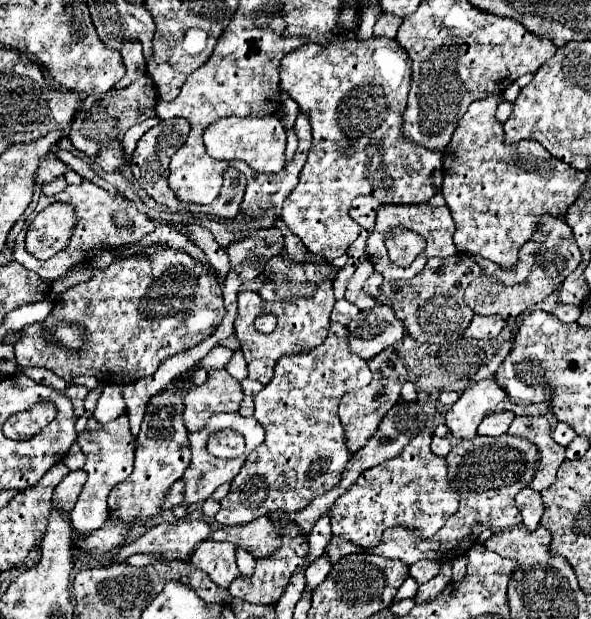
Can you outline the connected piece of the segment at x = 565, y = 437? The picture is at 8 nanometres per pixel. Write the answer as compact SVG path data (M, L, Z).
M557 423L557 427L551 431L551 435L553 435L553 439L555 439L559 445L567 447L567 445L573 441L575 431L573 431L569 425L561 425L561 423Z

